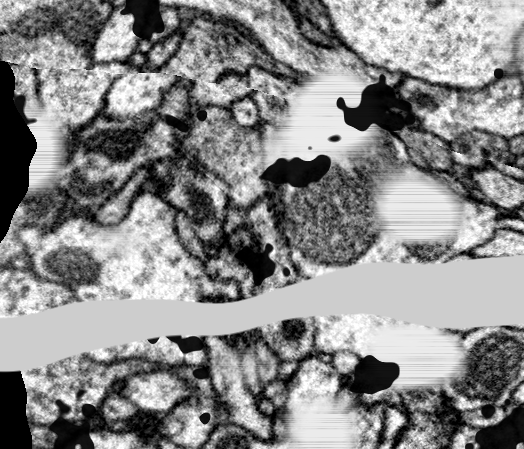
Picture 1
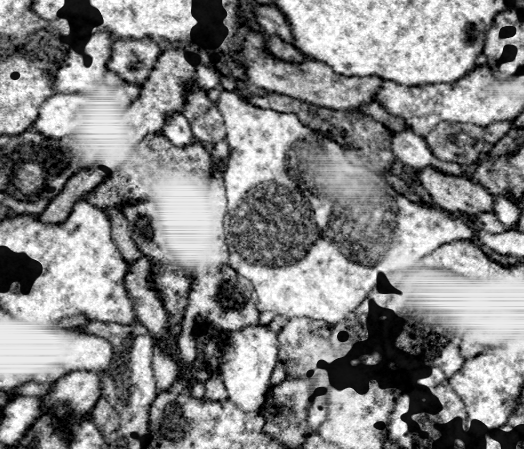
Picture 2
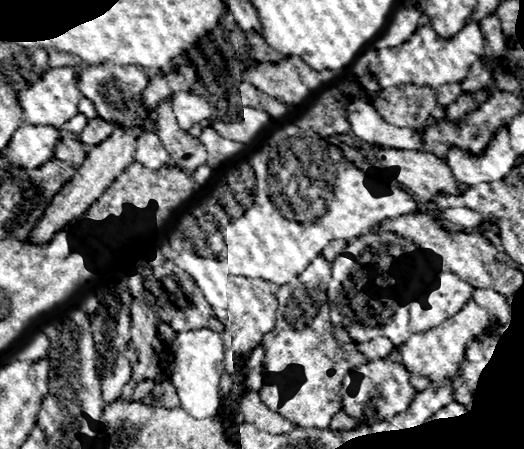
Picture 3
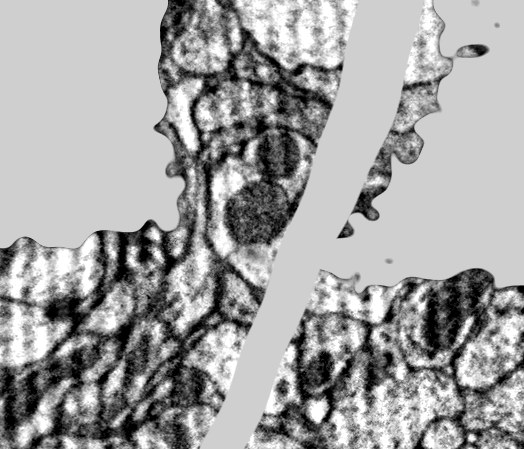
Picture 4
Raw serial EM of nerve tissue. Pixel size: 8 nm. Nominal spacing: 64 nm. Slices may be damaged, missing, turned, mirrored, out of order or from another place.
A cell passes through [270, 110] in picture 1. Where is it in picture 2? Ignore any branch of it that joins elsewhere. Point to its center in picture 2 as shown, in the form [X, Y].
[205, 117]

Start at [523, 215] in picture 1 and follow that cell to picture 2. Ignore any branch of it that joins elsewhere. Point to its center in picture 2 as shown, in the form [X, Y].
[489, 223]

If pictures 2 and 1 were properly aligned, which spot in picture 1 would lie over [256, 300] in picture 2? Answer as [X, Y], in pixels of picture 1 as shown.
[319, 334]

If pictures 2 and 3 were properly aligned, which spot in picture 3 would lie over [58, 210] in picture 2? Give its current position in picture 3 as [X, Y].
[39, 240]

